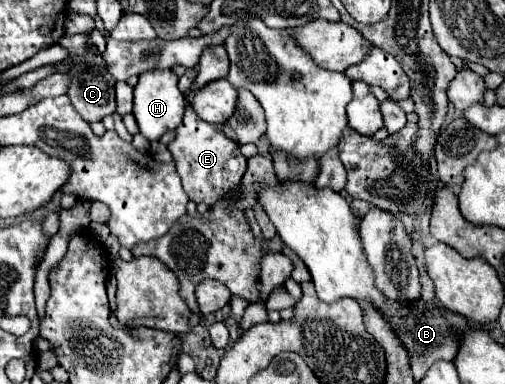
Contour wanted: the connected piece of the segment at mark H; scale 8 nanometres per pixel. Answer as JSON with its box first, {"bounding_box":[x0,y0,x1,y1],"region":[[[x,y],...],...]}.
{"bounding_box":[133,71,185,141],"region":[[[147,71],[139,77],[135,85],[135,99],[133,99],[133,115],[139,125],[139,133],[147,137],[147,141],[159,141],[161,135],[169,129],[177,129],[183,111],[185,111],[185,95],[177,87],[177,75],[173,71]]]}

